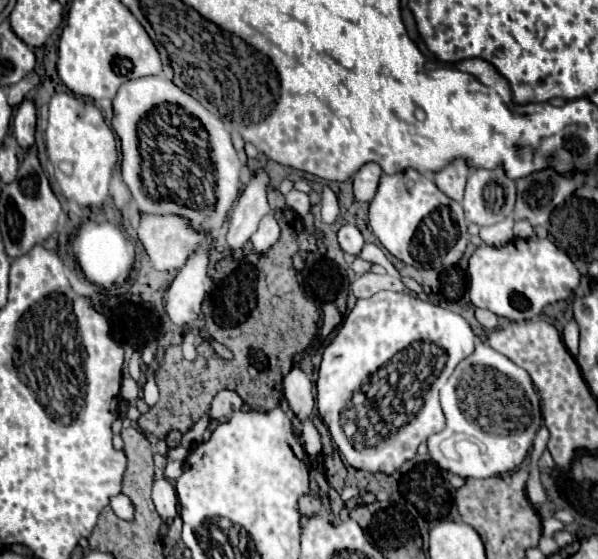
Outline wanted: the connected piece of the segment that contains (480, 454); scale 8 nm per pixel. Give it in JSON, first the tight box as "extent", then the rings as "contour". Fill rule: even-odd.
{"extent":[429,342,541,478],"contour":[[[483,342],[477,344],[475,352],[455,368],[447,384],[441,388],[441,406],[447,418],[447,426],[439,434],[429,436],[429,454],[441,468],[461,478],[489,478],[495,474],[515,470],[527,456],[535,432],[541,424],[539,396],[533,388],[529,374],[523,368],[519,368],[513,360],[509,360],[505,354],[493,350],[489,344]]]}

